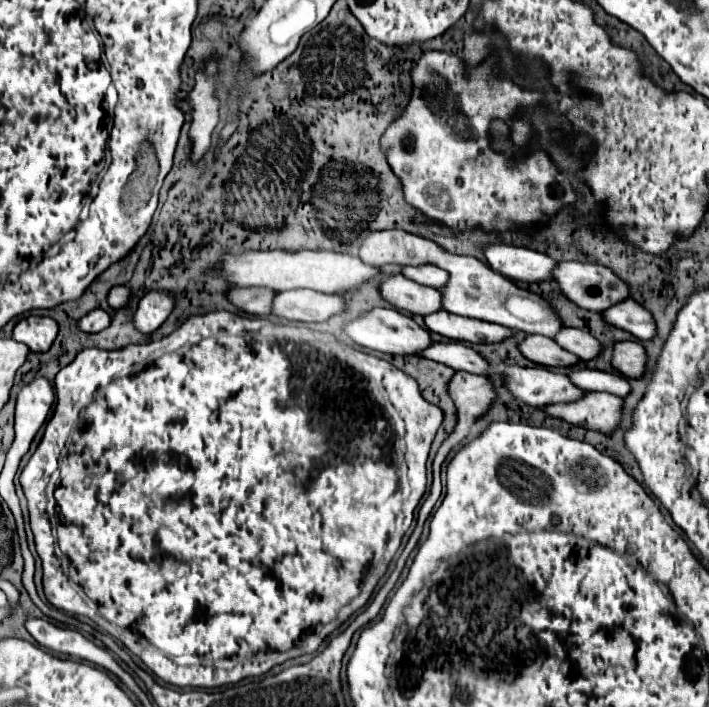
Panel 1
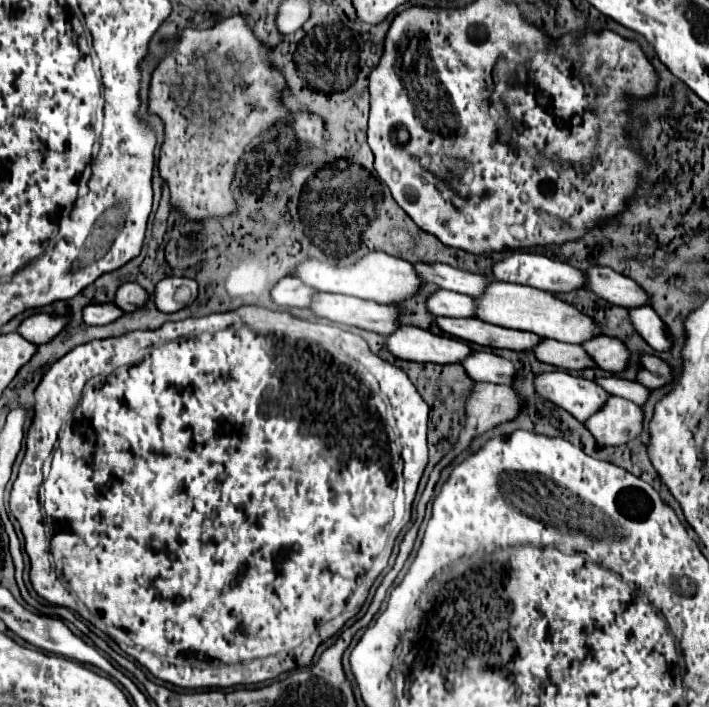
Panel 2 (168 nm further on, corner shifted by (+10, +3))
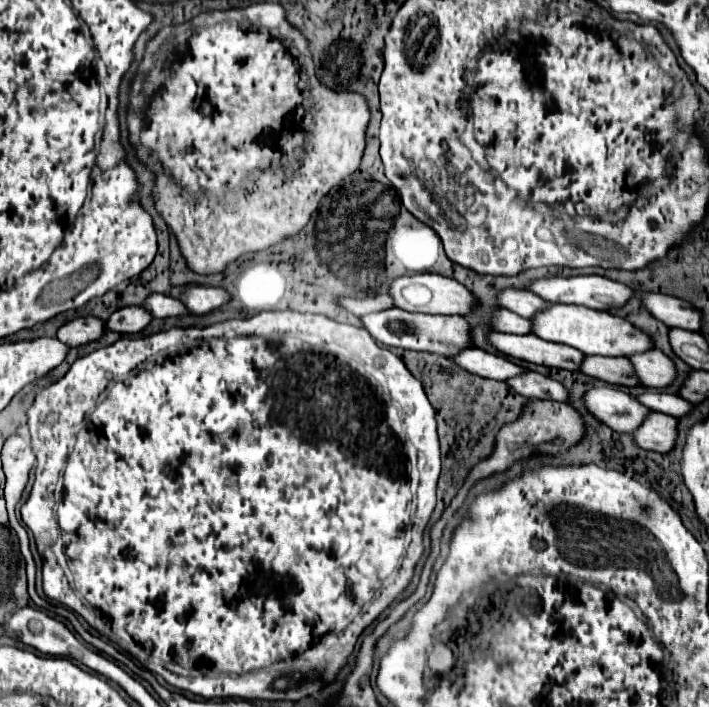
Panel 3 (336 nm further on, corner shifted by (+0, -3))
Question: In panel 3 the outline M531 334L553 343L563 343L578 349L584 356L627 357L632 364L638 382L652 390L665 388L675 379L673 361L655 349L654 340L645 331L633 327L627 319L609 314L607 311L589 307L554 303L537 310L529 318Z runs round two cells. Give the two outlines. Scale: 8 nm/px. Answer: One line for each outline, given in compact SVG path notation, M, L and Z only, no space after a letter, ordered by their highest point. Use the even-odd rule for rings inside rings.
M554 303L537 310L529 318L531 334L553 343L563 343L578 349L584 356L627 357L655 348L654 340L645 331L633 327L627 319L607 311L589 307Z
M650 349L641 354L627 355L638 382L652 390L665 388L675 379L676 368L673 361L658 349Z

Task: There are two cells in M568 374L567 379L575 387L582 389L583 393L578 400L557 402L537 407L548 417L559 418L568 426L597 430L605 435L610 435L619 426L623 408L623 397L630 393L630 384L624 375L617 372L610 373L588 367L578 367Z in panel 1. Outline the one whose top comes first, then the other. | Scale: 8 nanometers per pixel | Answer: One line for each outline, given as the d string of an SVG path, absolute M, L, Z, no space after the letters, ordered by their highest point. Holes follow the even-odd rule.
M578 367L568 374L567 379L582 391L597 391L625 397L630 393L630 384L624 375L610 373L588 367Z
M583 391L578 400L537 407L548 417L559 418L568 426L597 430L610 435L619 426L623 397L607 392Z

